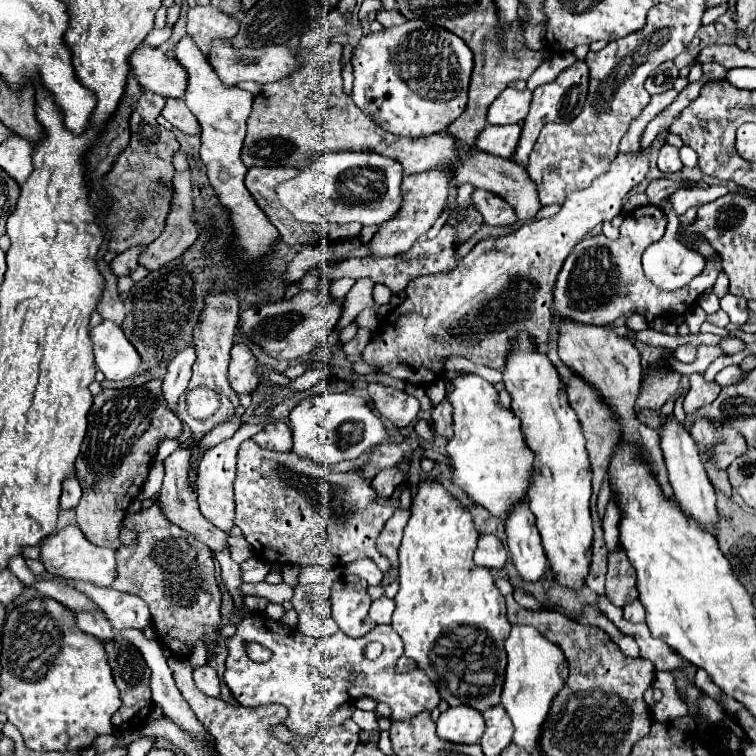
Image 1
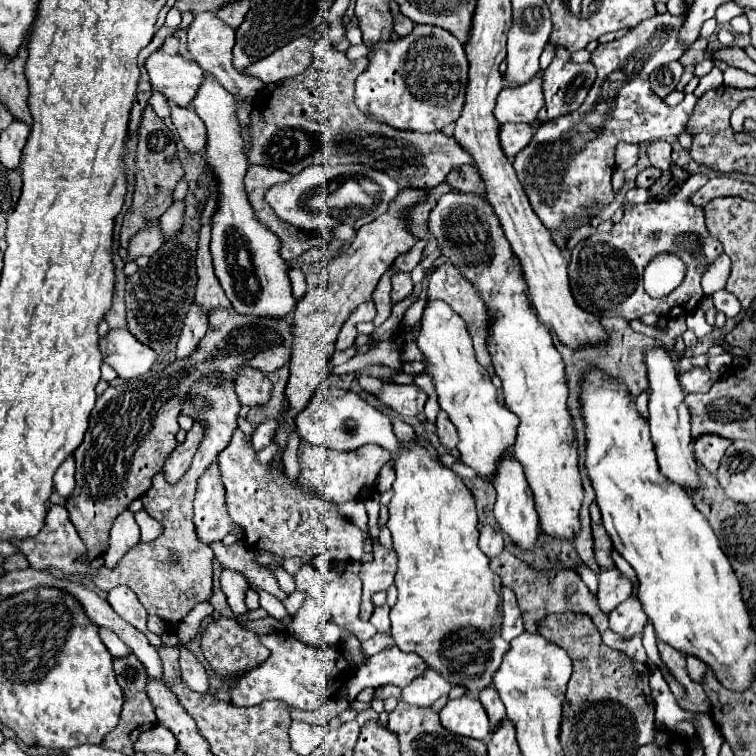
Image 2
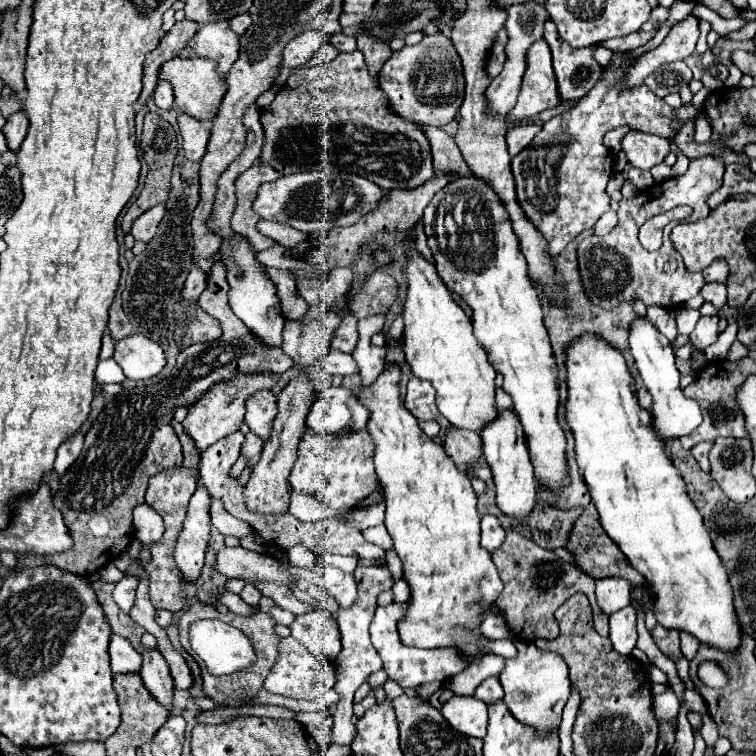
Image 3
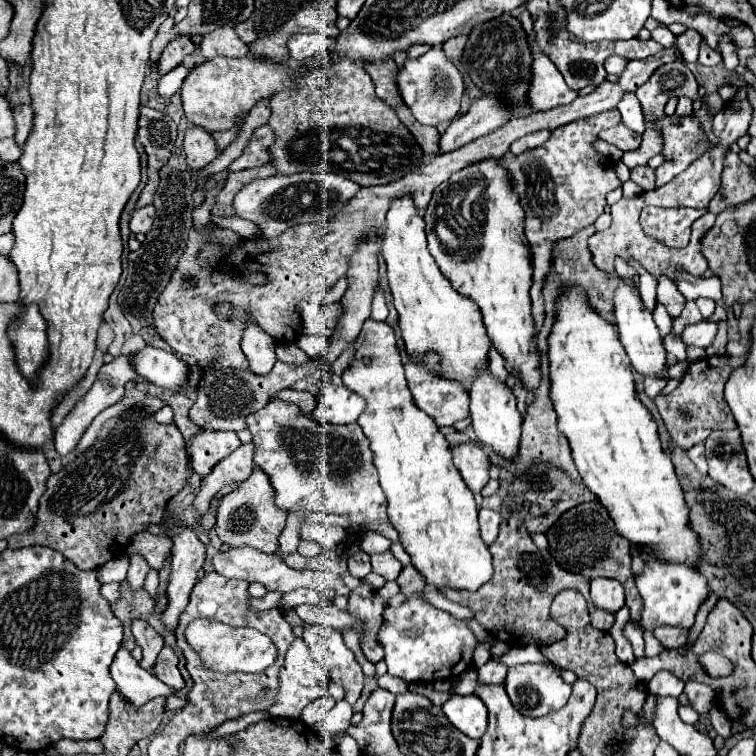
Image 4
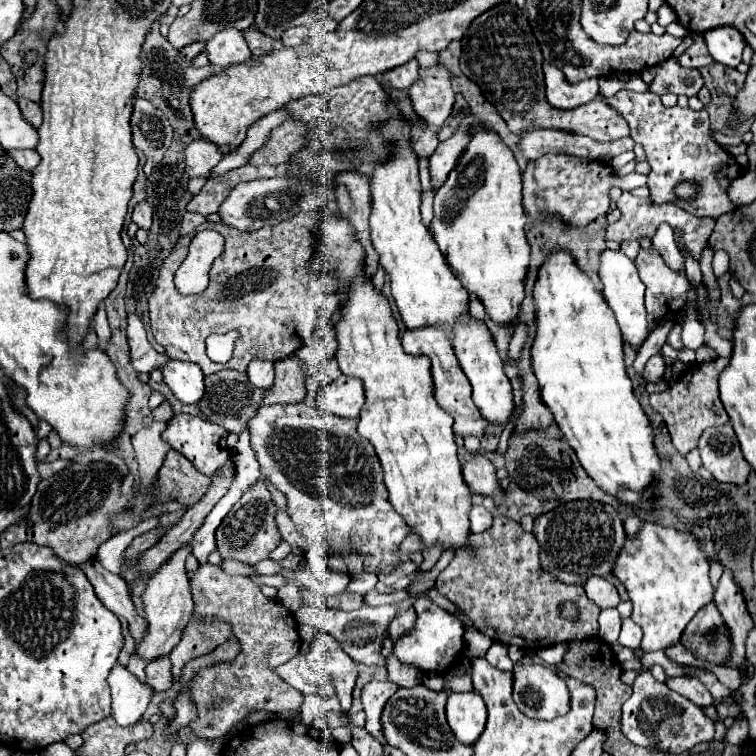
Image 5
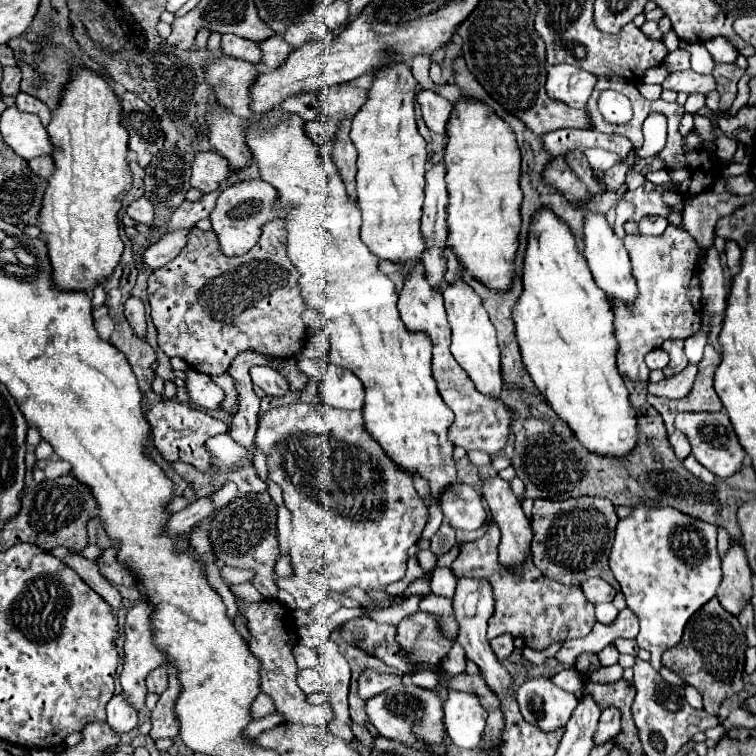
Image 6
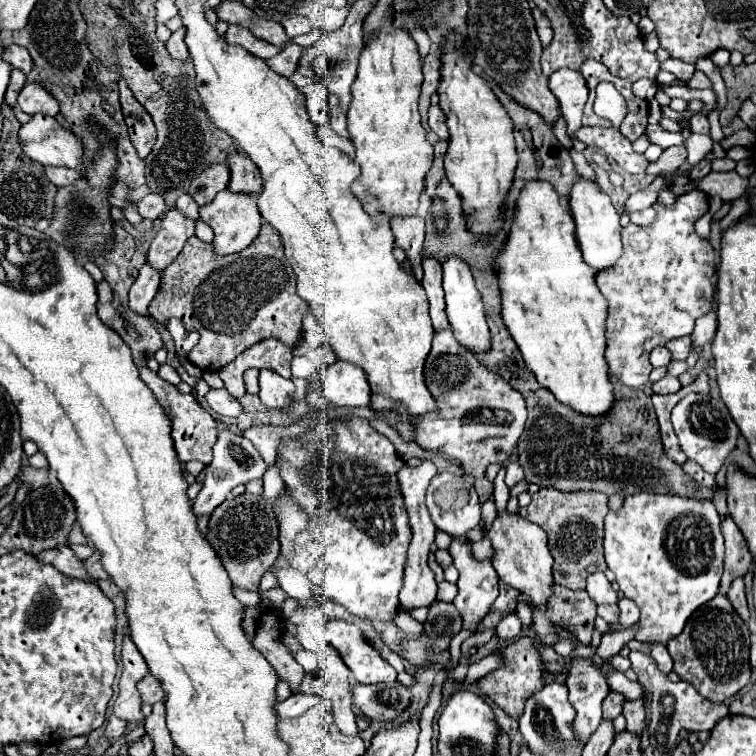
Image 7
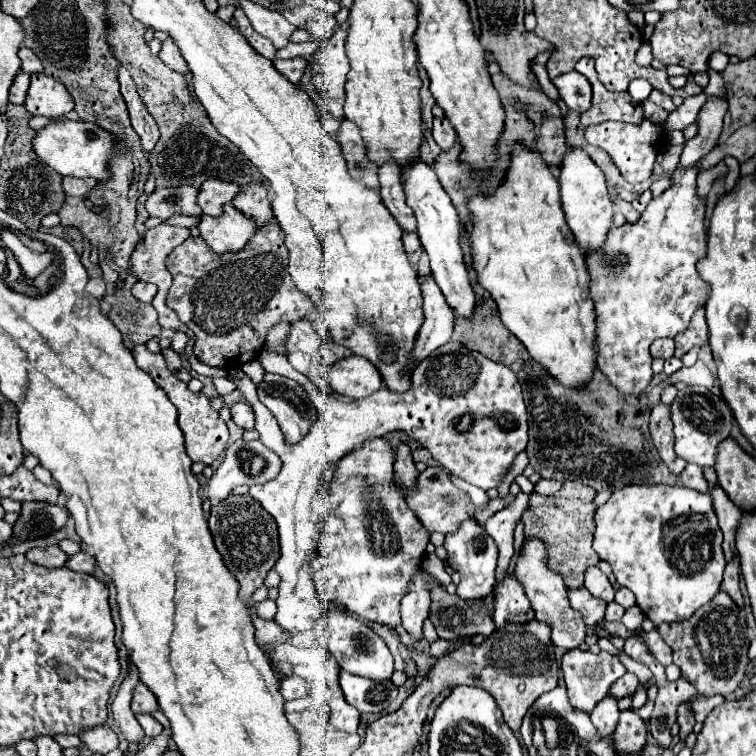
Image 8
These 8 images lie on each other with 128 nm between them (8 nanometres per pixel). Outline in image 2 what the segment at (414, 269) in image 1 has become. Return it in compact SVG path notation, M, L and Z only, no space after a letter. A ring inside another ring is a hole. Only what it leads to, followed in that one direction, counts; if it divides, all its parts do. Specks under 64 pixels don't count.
M398 272L392 276L392 292L390 292L390 298L392 298L392 306L398 304L400 300L408 298L414 290L414 284L410 280L410 274L404 274L404 272Z

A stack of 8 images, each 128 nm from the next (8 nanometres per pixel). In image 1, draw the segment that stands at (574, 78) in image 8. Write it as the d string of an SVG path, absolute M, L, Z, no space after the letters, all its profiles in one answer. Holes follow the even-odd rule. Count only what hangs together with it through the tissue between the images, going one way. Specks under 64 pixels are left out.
M506 88L488 108L490 124L520 124L528 116L528 108L532 102L530 90L514 90Z

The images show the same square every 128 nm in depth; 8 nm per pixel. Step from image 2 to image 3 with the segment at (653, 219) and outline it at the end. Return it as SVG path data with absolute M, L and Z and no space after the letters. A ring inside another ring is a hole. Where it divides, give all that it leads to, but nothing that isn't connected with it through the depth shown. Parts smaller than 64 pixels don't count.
M702 156L690 162L686 174L662 180L652 188L642 190L630 200L622 198L618 210L618 224L614 226L614 230L608 232L606 236L594 234L582 240L582 244L578 246L578 264L588 298L602 308L614 308L616 302L620 300L630 302L632 298L642 298L646 306L658 304L664 308L676 308L682 302L696 296L700 292L700 286L704 284L702 272L688 272L688 268L684 268L684 260L680 260L680 254L676 252L670 240L671 230L680 221L671 221L664 228L663 246L656 252L648 252L640 246L638 228L650 216L672 210L678 204L688 204L694 210L688 222L706 218L710 212L706 198L722 186L722 176L724 176L722 156Z

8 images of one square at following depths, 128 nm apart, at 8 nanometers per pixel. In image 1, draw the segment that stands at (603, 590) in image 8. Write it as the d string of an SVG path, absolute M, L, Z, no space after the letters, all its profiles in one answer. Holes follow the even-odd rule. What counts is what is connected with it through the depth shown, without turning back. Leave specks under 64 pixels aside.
M618 550L608 556L608 574L606 574L606 598L616 606L626 606L638 598L636 590L636 570L628 562L624 550Z

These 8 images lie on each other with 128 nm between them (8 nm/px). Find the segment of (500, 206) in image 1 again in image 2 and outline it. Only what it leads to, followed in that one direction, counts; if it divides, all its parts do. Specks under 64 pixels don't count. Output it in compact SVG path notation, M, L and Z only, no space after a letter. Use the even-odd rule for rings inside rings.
M464 166L464 168L456 168L456 172L452 172L452 176L448 176L446 180L448 186L452 186L454 190L462 190L462 192L476 192L480 196L484 194L484 184L482 178L478 174L478 170L474 166Z

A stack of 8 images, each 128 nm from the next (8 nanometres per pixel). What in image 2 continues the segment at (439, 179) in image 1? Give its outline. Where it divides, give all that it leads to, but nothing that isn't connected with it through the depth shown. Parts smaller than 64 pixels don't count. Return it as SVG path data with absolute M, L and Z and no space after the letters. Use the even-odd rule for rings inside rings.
M402 188L398 196L392 200L390 208L386 214L378 216L374 222L362 226L352 244L348 244L340 256L336 256L330 264L320 264L320 262L288 262L288 268L300 268L304 272L320 272L326 270L328 274L328 286L318 288L314 292L308 292L296 306L294 318L292 318L292 358L290 358L290 380L284 392L286 398L286 412L284 412L284 422L278 424L276 434L274 434L274 444L280 448L280 452L272 458L272 466L276 470L282 470L282 454L288 448L288 436L292 432L294 416L296 412L302 412L308 406L308 400L312 398L312 392L316 386L328 376L332 370L332 354L336 352L336 338L348 320L348 316L362 304L372 300L372 294L378 286L380 276L390 268L394 258L400 254L408 252L414 244L416 238L406 230L404 222L404 210L412 204L416 204L424 196L424 190L418 188Z

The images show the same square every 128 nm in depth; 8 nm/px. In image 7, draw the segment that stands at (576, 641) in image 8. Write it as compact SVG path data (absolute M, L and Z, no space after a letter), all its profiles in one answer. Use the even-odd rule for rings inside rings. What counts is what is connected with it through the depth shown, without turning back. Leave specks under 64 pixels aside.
M502 512L492 522L486 538L492 542L496 550L494 568L500 580L510 584L518 592L528 594L532 600L532 608L540 608L540 612L544 612L544 608L548 608L548 596L552 596L552 588L554 588L554 576L552 576L554 560L548 548L546 532L540 526L520 516L510 516L508 512Z

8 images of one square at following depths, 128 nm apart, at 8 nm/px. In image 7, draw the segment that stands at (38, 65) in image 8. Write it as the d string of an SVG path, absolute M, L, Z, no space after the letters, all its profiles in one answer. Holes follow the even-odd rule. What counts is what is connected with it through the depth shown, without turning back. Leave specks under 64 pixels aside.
M8 44L4 50L4 60L10 62L14 68L22 70L24 74L28 74L32 70L32 56L28 56L26 48L22 48L22 46Z

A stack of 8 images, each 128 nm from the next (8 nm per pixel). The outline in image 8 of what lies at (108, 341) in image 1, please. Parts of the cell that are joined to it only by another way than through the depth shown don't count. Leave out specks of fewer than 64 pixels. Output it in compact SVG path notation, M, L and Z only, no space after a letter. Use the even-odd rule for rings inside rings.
M238 402L238 404L234 404L230 408L230 412L232 412L232 418L234 418L234 422L236 422L238 428L242 428L242 430L254 430L256 422L254 422L254 410L252 410L250 404Z

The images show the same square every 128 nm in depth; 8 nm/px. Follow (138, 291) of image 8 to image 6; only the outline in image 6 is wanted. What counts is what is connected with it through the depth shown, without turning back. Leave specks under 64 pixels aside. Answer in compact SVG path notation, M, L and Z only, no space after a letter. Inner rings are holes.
M188 230L176 232L176 234L170 234L168 238L158 240L156 244L152 244L152 246L144 252L144 262L146 262L146 266L154 272L154 270L162 268L164 264L168 264L168 262L180 252L180 248L184 248L184 244L186 244L186 234L188 234ZM132 296L126 300L124 304L124 316L130 322L130 326L134 328L134 332L138 336L146 336L146 318L144 318L144 300L138 296Z

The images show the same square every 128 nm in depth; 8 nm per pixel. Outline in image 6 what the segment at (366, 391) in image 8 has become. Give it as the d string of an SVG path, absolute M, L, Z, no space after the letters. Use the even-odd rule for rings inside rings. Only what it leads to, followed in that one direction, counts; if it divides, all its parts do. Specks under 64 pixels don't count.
M328 364L324 380L320 382L320 398L330 408L340 410L362 410L364 386L352 372Z

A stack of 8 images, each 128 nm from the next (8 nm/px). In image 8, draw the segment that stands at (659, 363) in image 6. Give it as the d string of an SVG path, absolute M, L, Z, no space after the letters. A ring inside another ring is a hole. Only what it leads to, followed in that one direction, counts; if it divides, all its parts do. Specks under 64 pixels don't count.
M658 338L658 340L654 340L652 346L650 346L650 354L654 358L662 358L662 360L674 356L674 340L672 338Z

